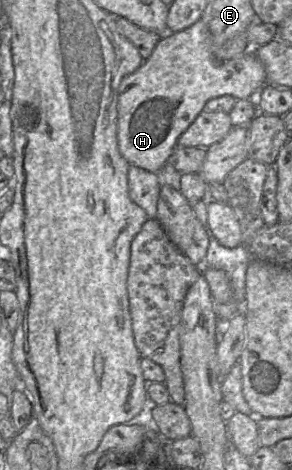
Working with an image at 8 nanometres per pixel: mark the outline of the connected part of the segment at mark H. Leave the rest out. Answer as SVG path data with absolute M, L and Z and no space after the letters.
M199 19L196 23L194 23L191 27L179 31L176 33L165 33L162 34L162 39L157 43L154 48L151 56L144 60L142 65L133 73L125 76L119 86L119 95L118 95L118 130L117 130L117 138L119 144L119 150L122 156L128 161L130 165L134 165L140 168L143 168L152 173L158 173L164 165L169 162L169 159L178 145L179 137L188 129L188 127L194 122L196 117L203 111L205 104L214 98L231 95L235 97L237 100L240 99L250 99L255 98L261 88L266 84L266 71L261 63L261 61L255 56L253 53L253 49L245 53L239 57L228 59L222 61L222 64L215 63L215 56L212 53L212 35L207 26L207 24Z

